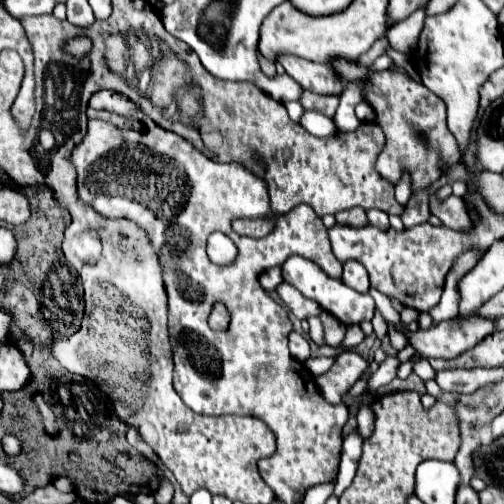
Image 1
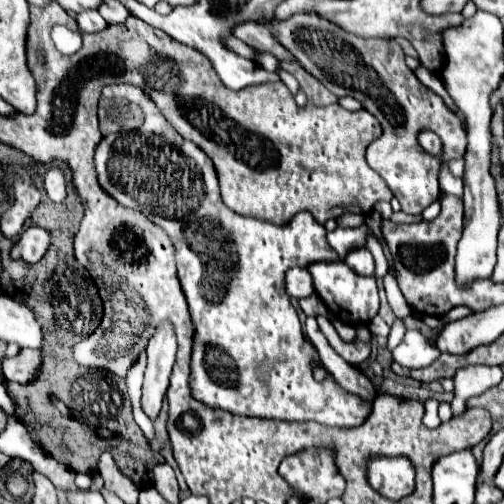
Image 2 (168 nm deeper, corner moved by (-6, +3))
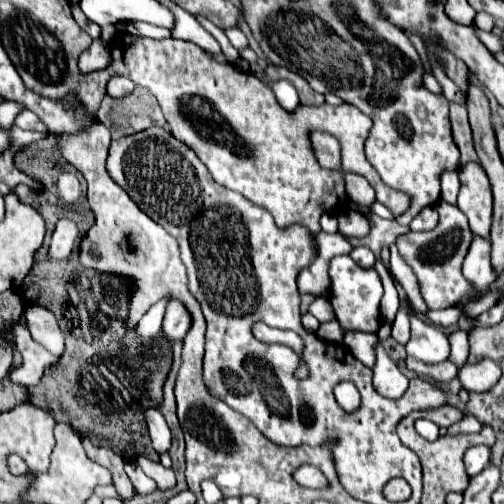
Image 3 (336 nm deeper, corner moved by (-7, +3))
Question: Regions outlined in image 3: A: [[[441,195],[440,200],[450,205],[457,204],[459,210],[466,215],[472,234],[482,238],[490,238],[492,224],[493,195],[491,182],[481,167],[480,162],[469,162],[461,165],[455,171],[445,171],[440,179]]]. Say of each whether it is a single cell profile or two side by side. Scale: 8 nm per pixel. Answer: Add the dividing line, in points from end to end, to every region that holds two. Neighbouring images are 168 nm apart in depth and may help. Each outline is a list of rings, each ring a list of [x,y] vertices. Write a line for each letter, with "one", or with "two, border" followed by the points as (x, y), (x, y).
A: two, border (458, 170), (459, 187), (456, 203)

